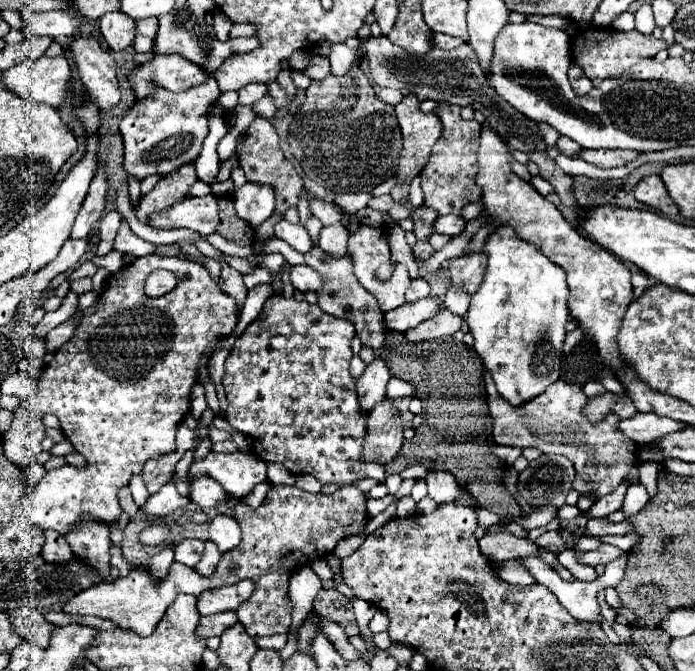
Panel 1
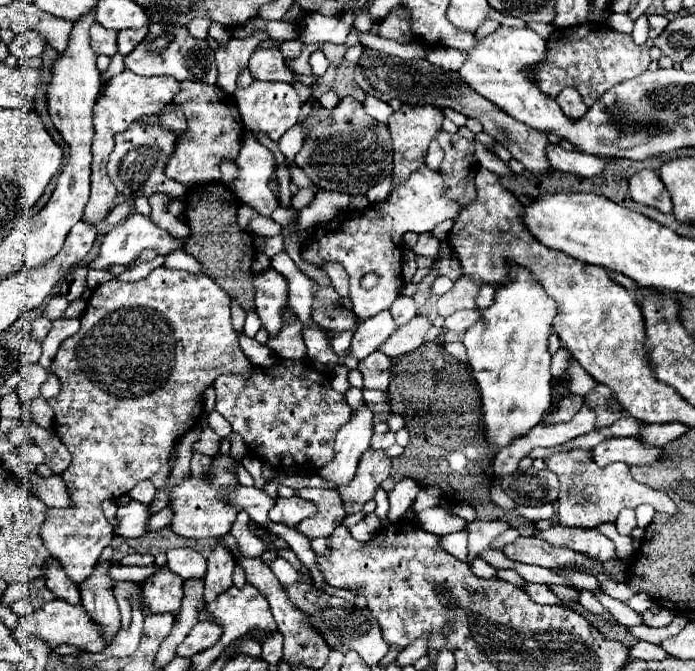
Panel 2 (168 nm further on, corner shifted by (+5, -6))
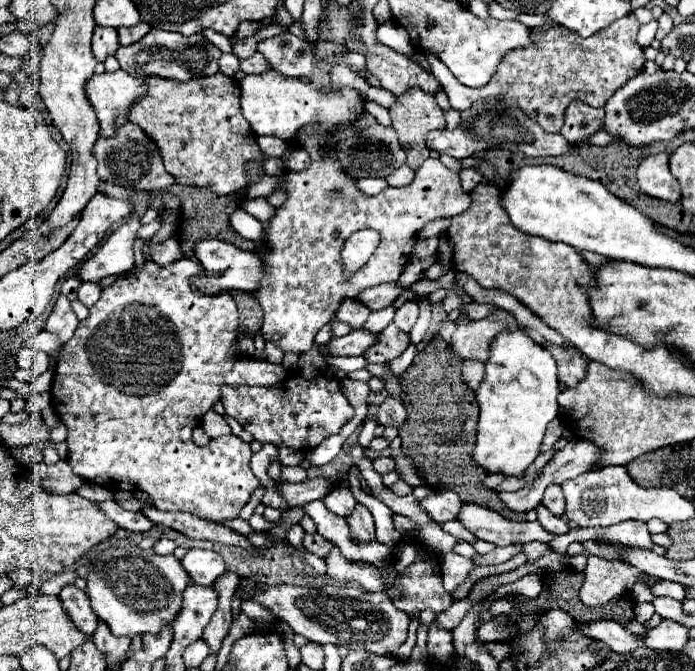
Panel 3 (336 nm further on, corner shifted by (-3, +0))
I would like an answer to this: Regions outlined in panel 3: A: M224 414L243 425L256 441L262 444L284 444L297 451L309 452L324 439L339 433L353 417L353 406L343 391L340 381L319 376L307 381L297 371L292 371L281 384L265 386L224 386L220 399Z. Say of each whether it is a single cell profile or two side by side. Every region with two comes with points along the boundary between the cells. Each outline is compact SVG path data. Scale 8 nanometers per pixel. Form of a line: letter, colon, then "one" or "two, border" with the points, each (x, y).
A: one

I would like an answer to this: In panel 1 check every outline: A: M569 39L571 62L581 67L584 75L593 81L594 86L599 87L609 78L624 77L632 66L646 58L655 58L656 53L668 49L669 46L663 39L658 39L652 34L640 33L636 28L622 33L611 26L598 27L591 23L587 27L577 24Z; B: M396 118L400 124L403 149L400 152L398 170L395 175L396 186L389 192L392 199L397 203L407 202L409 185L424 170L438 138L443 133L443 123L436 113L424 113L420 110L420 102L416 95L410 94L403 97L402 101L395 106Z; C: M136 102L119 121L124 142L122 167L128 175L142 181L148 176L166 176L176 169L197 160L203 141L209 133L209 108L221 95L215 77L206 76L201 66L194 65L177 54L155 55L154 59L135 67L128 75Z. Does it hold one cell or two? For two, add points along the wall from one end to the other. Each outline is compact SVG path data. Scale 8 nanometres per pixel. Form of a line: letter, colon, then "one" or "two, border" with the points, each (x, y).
A: one
B: one
C: two, border (207, 76), (205, 81), (179, 92), (158, 87), (152, 96), (136, 102)

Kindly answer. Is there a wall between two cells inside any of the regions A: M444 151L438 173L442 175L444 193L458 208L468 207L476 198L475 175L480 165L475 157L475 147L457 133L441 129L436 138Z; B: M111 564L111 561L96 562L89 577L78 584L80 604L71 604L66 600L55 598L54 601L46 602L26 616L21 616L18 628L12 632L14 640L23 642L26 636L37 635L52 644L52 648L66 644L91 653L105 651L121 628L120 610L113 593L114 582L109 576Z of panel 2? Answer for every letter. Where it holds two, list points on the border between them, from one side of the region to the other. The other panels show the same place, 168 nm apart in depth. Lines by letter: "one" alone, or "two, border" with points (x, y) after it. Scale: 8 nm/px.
A: one
B: two, border (80, 603), (95, 623), (109, 642)

